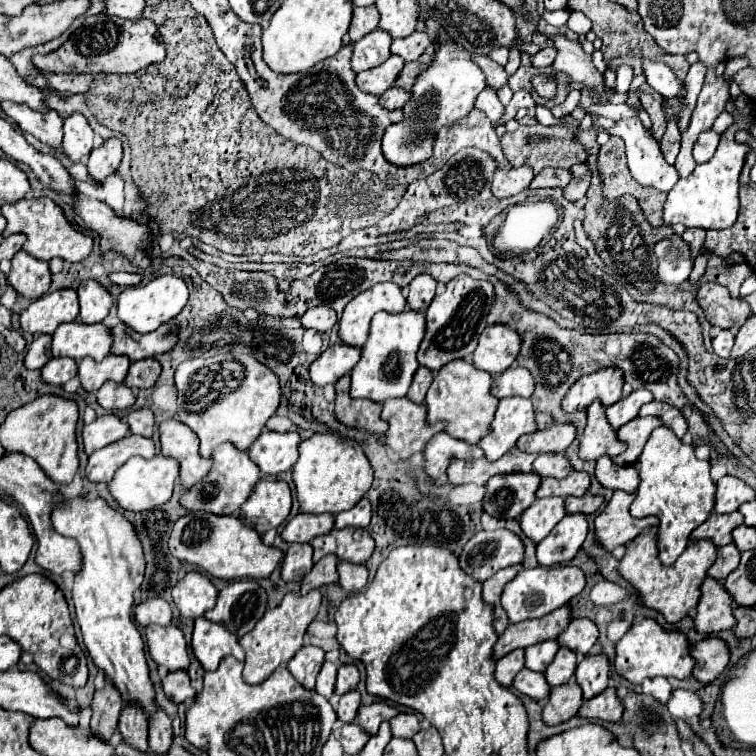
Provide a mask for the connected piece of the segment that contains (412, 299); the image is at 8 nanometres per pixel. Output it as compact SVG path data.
M431 275L415 277L409 283L409 289L407 289L407 305L409 305L409 309L425 313L431 299L435 297L435 287L437 287L437 281Z

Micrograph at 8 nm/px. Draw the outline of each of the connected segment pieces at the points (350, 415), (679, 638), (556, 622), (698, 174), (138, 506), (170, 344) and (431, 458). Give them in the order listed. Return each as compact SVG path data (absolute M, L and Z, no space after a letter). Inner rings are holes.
M345 375L335 383L335 419L347 427L361 427L371 435L383 435L387 431L387 423L379 417L381 405L367 399L349 397L349 381L349 375Z
M643 619L641 623L633 625L615 645L615 669L629 683L641 685L643 679L653 679L659 675L687 679L691 675L693 665L695 659L689 655L687 637L683 633L663 631L661 625L653 619Z
M565 605L563 609L557 609L555 613L541 617L539 621L521 621L519 625L509 625L505 633L499 635L499 641L493 647L493 657L501 659L513 649L525 649L529 645L557 639L561 631L567 627L569 619L571 619L571 611Z
M741 95L739 99L733 99L737 105L735 119L737 123L731 125L719 141L719 147L715 155L707 161L695 167L695 171L687 179L679 179L677 185L669 191L667 201L663 203L663 223L667 227L675 223L683 223L685 227L701 227L701 229L727 229L735 223L737 211L739 211L739 173L745 163L745 155L751 149L749 145L735 143L735 131L737 129L749 129L749 121L753 119L753 107L755 103Z
M155 455L151 459L133 457L123 467L117 469L115 477L107 483L107 487L121 509L147 511L147 509L159 507L171 499L177 475L179 475L179 463L175 459L163 457L163 455Z
M119 323L119 325L111 327L111 335L113 335L111 353L125 355L131 361L155 357L159 353L173 349L177 343L177 327L173 323L165 323L159 329L145 333L145 335Z
M441 431L429 439L423 455L425 455L423 471L431 479L439 479L453 459L479 459L483 457L483 451L477 445L467 445L465 441L457 441Z

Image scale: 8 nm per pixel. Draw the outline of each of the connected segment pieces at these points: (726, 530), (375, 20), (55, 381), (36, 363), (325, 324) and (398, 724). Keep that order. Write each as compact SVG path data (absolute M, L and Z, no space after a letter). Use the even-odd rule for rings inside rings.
M733 511L733 513L727 513L727 515L711 513L711 517L703 525L699 525L691 533L691 537L693 539L711 539L717 547L723 547L723 545L733 541L731 531L741 523L743 523L743 515L739 511Z
M355 7L353 21L349 25L349 41L359 41L379 25L379 11L371 7Z
M51 359L41 369L41 379L49 385L65 385L77 375L77 363L71 359Z
M39 335L25 355L27 369L41 369L51 359L51 335Z
M319 305L319 307L311 307L305 311L305 315L301 317L301 325L303 329L315 329L317 333L325 333L331 331L331 327L337 323L337 315L333 309L329 309L327 305Z
M399 713L391 721L391 733L393 737L405 737L411 739L419 731L419 719L413 713Z

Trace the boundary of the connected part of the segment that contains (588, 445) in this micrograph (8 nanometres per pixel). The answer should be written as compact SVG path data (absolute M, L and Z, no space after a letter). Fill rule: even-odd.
M593 401L587 407L587 427L579 443L579 457L583 461L597 461L599 457L617 457L627 449L625 443L617 439L617 433L607 423L605 407L599 401Z

